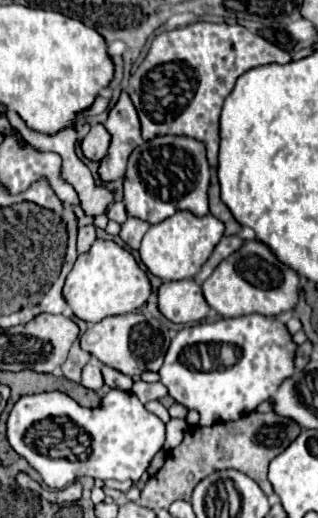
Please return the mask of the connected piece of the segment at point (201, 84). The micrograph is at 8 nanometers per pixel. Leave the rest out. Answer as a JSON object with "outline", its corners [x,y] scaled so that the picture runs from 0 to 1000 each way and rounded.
{"outline":[[[616,42],[579,54],[553,54],[541,62],[497,66],[472,89],[472,100],[459,104],[447,124],[428,131],[428,139],[409,147],[409,162],[403,162],[403,181],[447,236],[453,270],[472,270],[509,259],[553,259],[553,263],[591,263],[591,266],[629,270],[648,282],[654,317],[679,320],[686,317],[686,278],[692,278],[686,228],[692,228],[698,197],[736,170],[736,158],[748,154],[748,147],[799,127],[830,127],[855,120],[899,124],[912,116],[918,112],[906,108],[906,100],[881,97],[855,81],[818,73],[811,66],[792,66],[786,58],[748,46],[723,50],[723,46]]]}

